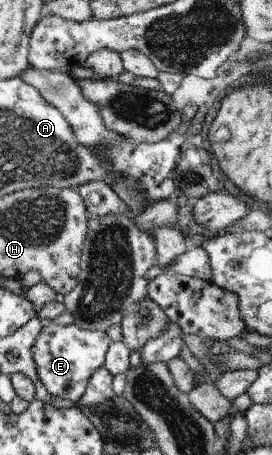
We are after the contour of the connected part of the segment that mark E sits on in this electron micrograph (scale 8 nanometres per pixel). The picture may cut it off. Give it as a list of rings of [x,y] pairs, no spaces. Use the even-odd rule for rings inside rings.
[[[55,321],[45,322],[32,347],[38,378],[51,396],[77,403],[83,397],[91,376],[103,367],[111,344],[107,332],[84,330],[75,323],[61,326]]]

